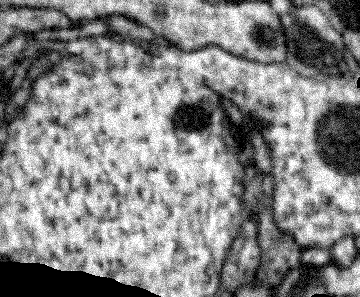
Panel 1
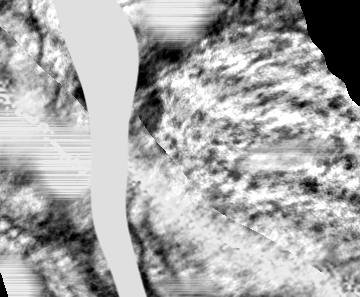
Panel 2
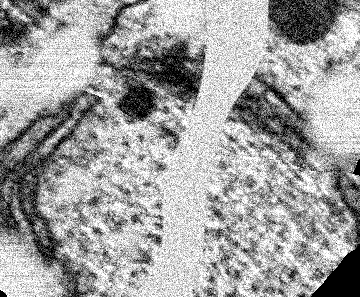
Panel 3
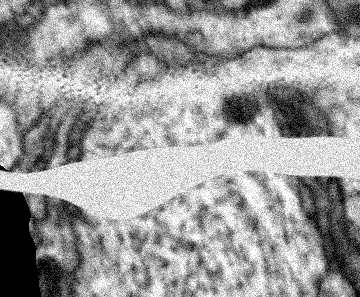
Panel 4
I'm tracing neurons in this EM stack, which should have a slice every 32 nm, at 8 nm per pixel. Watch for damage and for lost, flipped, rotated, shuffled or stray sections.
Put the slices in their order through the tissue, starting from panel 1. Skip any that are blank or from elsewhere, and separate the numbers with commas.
1, 3, 4, 2

